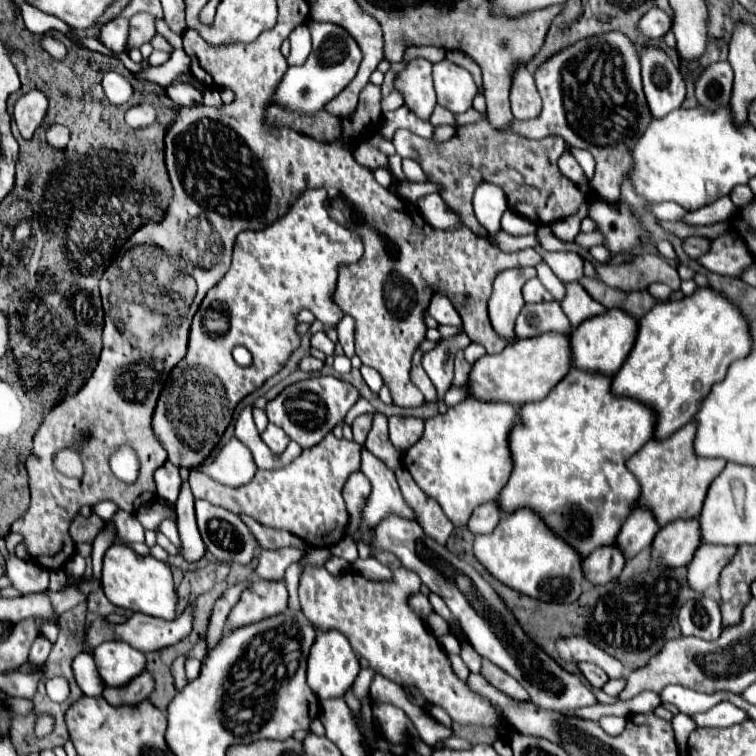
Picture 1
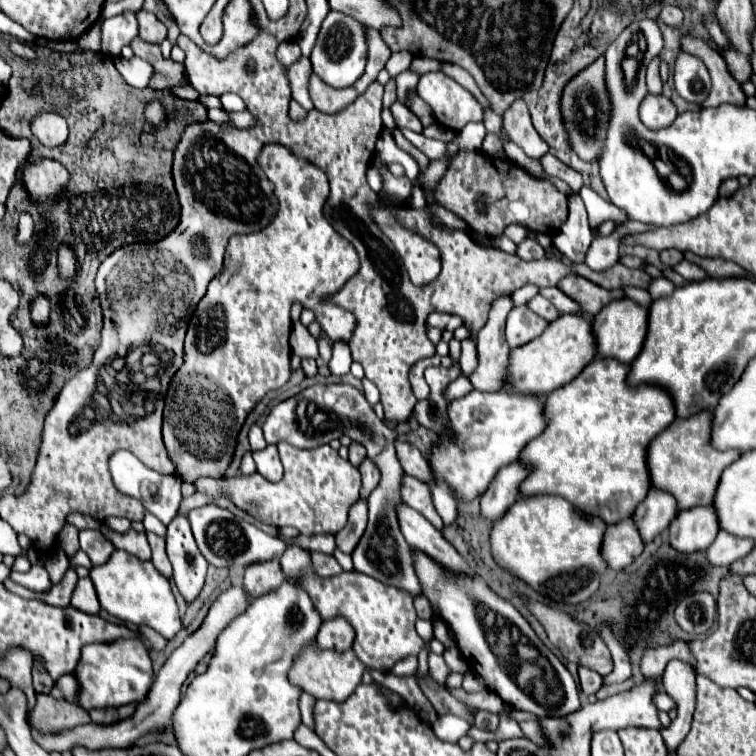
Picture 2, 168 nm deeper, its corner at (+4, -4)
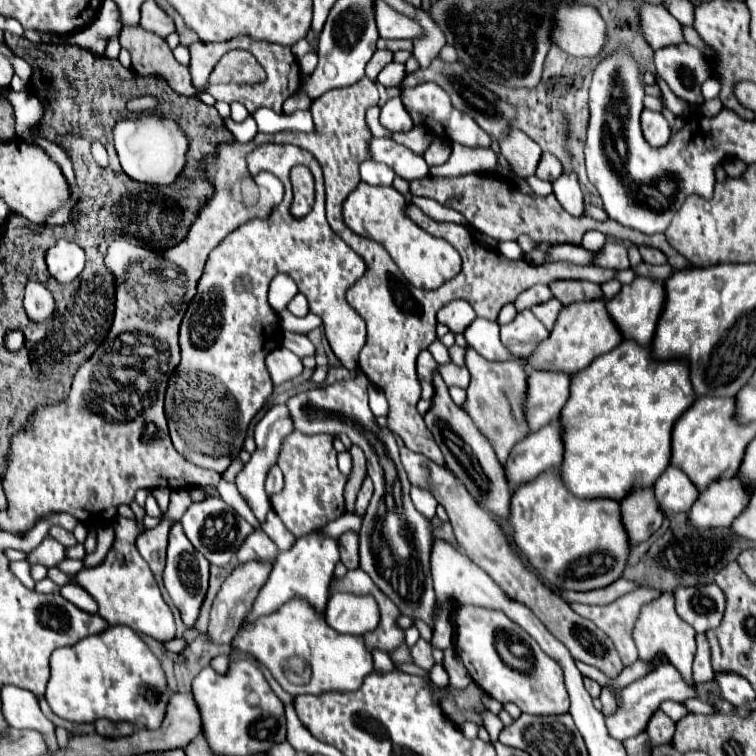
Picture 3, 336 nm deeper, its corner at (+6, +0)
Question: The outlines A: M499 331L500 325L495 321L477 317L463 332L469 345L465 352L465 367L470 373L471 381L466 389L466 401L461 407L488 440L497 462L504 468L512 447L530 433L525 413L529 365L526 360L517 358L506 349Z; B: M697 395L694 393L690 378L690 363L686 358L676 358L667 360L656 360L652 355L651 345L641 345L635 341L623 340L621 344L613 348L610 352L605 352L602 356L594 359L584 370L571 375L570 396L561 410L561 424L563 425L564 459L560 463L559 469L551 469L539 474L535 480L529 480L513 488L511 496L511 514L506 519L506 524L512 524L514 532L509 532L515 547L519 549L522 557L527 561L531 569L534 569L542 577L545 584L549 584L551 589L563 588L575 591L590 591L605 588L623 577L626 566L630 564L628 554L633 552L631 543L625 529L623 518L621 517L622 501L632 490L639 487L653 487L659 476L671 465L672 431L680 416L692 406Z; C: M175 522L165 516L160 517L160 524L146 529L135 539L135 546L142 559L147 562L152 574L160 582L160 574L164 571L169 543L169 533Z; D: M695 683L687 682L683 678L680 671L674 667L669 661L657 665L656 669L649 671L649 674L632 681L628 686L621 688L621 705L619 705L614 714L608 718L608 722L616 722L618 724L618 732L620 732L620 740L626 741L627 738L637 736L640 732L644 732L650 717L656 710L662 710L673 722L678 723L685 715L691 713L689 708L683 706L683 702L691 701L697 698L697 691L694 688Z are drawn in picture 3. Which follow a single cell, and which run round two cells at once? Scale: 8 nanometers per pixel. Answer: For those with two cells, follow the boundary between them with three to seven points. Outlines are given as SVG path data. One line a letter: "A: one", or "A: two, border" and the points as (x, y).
A: two, border (469, 347), (473, 347), (490, 360), (516, 361), (527, 371)
B: two, border (559, 468), (561, 480), (579, 498), (595, 498), (600, 496), (610, 497), (619, 501)
C: one
D: two, border (682, 703), (666, 699), (659, 705), (659, 708)

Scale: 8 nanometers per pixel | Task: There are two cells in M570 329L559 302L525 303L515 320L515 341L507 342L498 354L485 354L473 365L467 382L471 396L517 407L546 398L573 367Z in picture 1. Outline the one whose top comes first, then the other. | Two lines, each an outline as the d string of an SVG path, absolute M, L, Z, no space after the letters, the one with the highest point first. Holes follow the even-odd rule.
M559 302L525 303L515 320L515 337L530 338L546 332L564 333L572 329Z
M570 330L546 332L530 338L515 339L498 354L485 354L475 362L467 382L471 396L481 401L505 402L521 407L543 400L572 369Z

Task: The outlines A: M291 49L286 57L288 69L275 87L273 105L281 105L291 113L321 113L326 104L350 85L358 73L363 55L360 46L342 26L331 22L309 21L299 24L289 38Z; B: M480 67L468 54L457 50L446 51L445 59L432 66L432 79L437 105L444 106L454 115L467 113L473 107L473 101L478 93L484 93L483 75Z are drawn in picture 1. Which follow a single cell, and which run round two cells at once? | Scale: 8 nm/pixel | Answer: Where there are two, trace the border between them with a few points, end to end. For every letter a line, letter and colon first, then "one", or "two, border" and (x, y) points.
A: two, border (309, 23), (310, 53), (304, 62), (289, 67)
B: two, border (445, 59), (449, 59), (453, 63), (464, 67), (472, 76), (471, 78), (479, 92)

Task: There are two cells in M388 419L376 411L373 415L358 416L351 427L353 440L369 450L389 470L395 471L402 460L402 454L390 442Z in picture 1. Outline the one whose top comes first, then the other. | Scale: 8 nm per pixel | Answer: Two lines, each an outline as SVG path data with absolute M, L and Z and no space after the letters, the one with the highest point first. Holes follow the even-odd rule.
M378 411L373 414L373 424L363 447L383 462L389 470L395 471L402 460L402 454L390 442L388 419Z
M364 414L361 416L358 416L358 418L355 419L354 424L352 427L353 432L353 440L357 442L357 444L360 444L360 446L363 446L365 441L367 440L367 434L370 433L371 426L373 424L373 415L370 414Z

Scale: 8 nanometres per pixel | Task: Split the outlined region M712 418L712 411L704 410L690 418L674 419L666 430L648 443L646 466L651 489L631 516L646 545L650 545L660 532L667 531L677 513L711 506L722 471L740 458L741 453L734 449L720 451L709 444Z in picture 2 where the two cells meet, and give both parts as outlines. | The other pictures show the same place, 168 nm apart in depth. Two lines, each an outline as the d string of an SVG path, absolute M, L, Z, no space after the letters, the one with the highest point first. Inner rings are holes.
M704 410L685 419L674 419L672 424L648 443L646 466L650 475L651 489L673 495L677 513L690 508L711 506L722 471L740 458L736 450L715 450L709 444L712 411Z
M650 489L644 501L635 508L633 520L640 537L646 545L662 532L664 534L677 515L677 504L673 495L662 490Z

